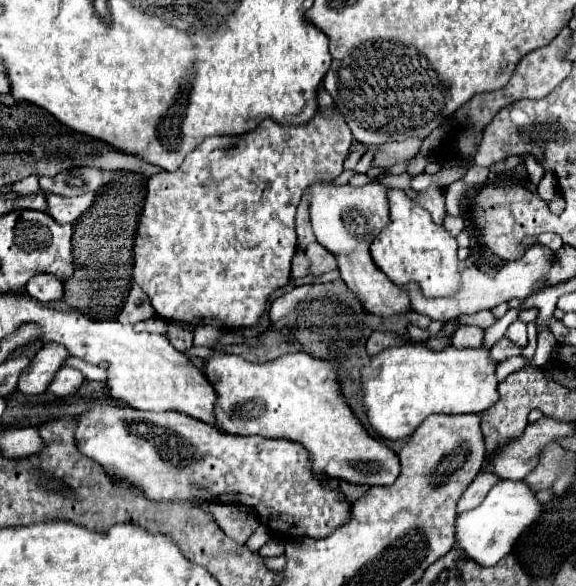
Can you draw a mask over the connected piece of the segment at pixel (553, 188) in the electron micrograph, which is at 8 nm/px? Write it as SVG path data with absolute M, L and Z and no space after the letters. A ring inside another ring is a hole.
M546 173L537 186L537 193L548 204L558 193L555 177Z

